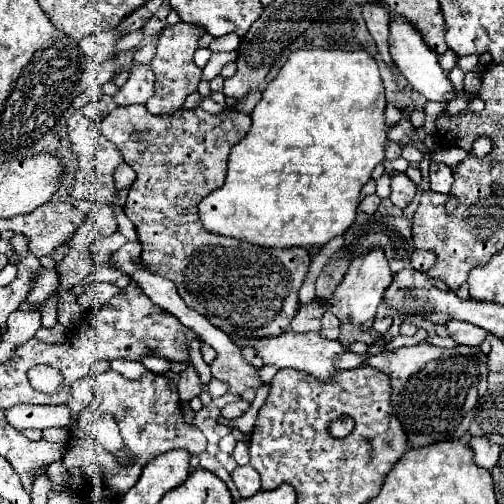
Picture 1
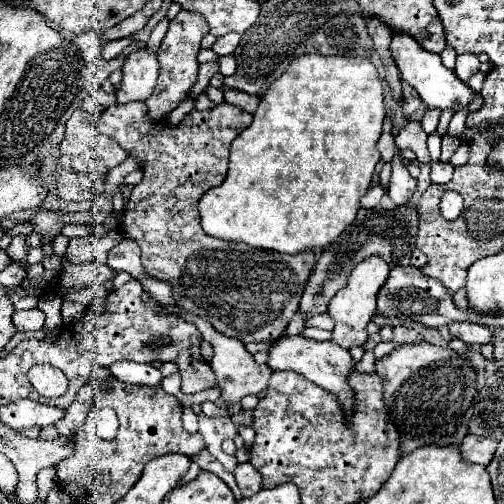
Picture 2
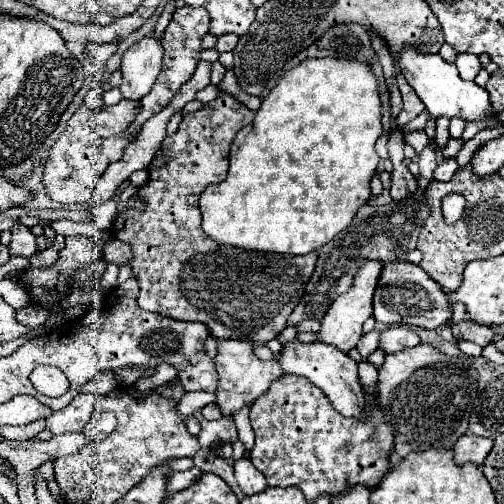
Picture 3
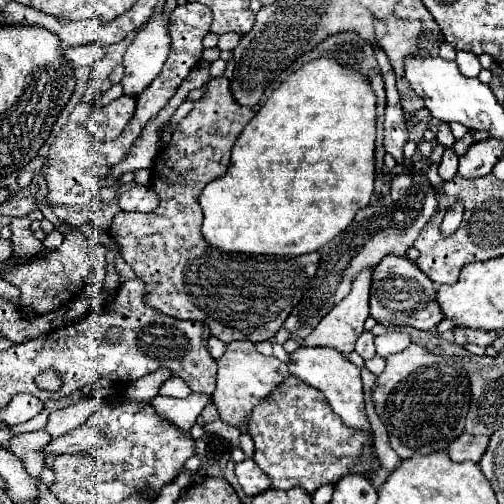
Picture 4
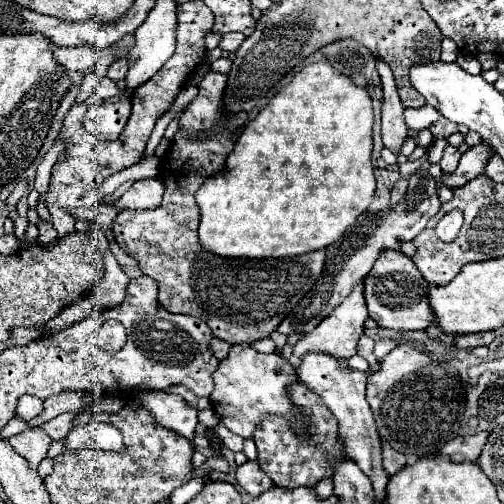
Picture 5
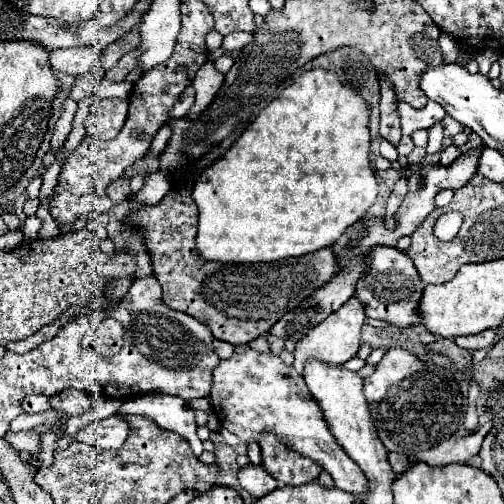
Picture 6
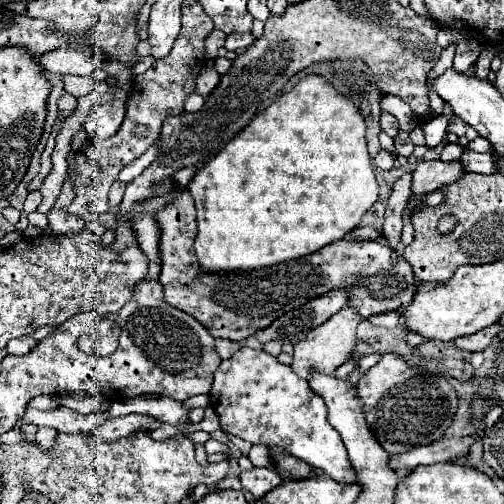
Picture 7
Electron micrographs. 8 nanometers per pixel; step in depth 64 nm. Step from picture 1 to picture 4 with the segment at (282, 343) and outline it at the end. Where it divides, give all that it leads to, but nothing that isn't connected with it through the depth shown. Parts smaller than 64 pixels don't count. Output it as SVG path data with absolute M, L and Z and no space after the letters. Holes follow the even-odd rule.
M296 348L290 354L288 370L292 376L296 376L296 378L304 380L306 384L324 392L332 410L342 418L342 422L348 428L370 430L370 422L368 422L366 410L364 410L364 390L362 390L360 370L350 360L346 360L344 354L336 352L334 348Z

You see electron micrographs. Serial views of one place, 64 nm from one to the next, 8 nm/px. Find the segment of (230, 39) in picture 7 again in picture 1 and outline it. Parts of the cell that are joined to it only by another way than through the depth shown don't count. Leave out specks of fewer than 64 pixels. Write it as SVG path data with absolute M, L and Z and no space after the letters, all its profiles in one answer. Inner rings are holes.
M226 34L226 36L214 38L214 42L210 44L210 50L212 52L230 52L230 50L236 50L238 46L240 46L240 36Z

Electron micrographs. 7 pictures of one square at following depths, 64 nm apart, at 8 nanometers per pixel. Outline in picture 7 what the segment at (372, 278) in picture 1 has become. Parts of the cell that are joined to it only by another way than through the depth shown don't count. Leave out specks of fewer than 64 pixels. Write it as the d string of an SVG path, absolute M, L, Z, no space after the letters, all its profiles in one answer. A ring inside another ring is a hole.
M344 306L340 312L336 312L322 326L310 330L308 336L294 346L292 370L300 378L308 378L308 374L310 374L312 368L318 370L318 372L322 372L322 374L334 374L334 370L350 358L352 348L356 346L356 326L358 326L360 320L362 320L360 314L352 306Z

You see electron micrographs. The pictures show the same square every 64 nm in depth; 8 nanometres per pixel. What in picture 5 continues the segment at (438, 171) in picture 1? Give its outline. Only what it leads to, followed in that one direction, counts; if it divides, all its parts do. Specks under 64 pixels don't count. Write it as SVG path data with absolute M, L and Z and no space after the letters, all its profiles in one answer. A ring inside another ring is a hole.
M446 146L446 150L444 150L444 158L442 158L442 162L440 162L442 172L444 172L444 174L452 174L452 172L456 170L456 166L458 166L458 160L460 160L460 152L458 152L458 148L454 148L454 146Z

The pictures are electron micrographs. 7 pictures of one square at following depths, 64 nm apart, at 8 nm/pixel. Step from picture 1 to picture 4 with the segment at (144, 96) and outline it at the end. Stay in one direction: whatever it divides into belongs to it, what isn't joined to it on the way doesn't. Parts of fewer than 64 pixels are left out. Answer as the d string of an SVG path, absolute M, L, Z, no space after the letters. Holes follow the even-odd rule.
M158 14L144 30L138 32L136 40L124 54L124 94L140 96L154 76L160 74L166 58L170 54L168 18Z

